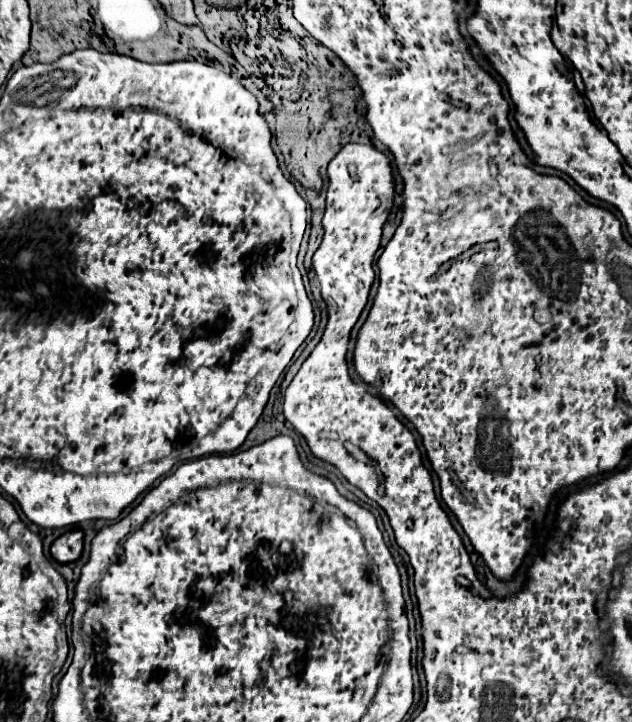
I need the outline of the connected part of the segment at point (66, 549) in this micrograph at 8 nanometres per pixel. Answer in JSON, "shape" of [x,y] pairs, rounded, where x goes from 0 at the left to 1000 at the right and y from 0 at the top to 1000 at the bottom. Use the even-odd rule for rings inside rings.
{"shape":[[[127,733],[104,735],[82,752],[82,771],[95,780],[120,777],[130,769],[130,747],[133,741]]]}

